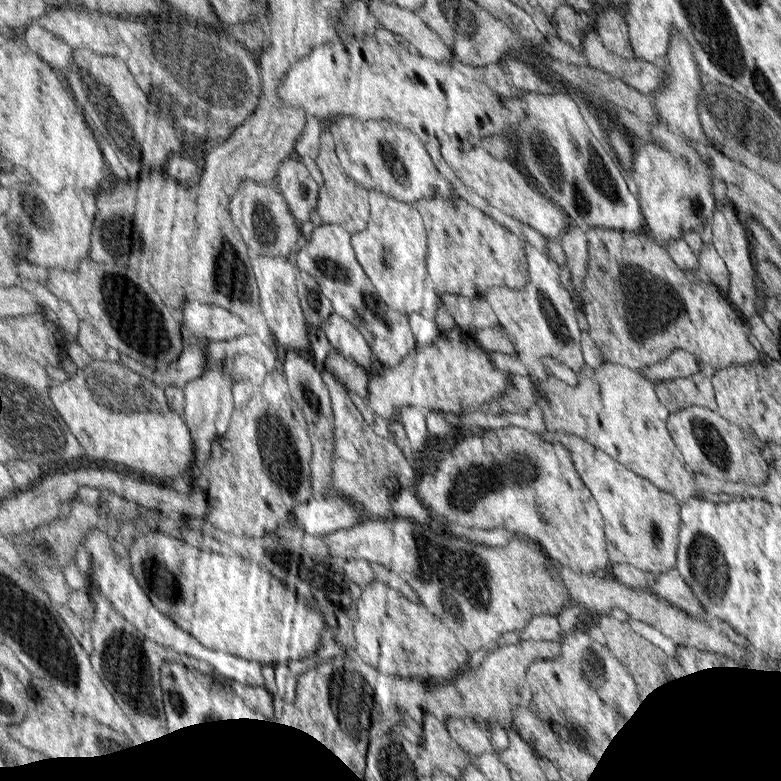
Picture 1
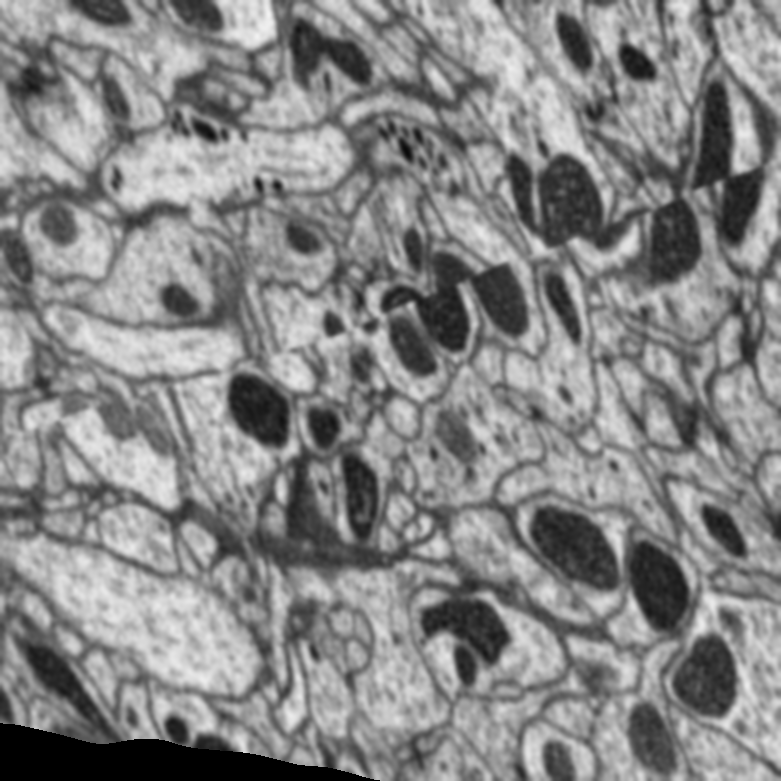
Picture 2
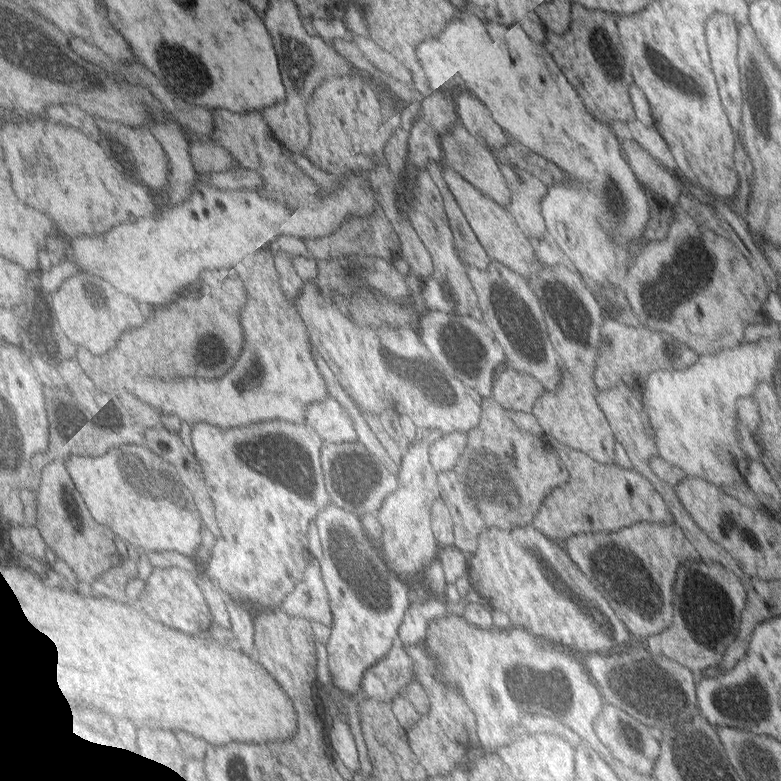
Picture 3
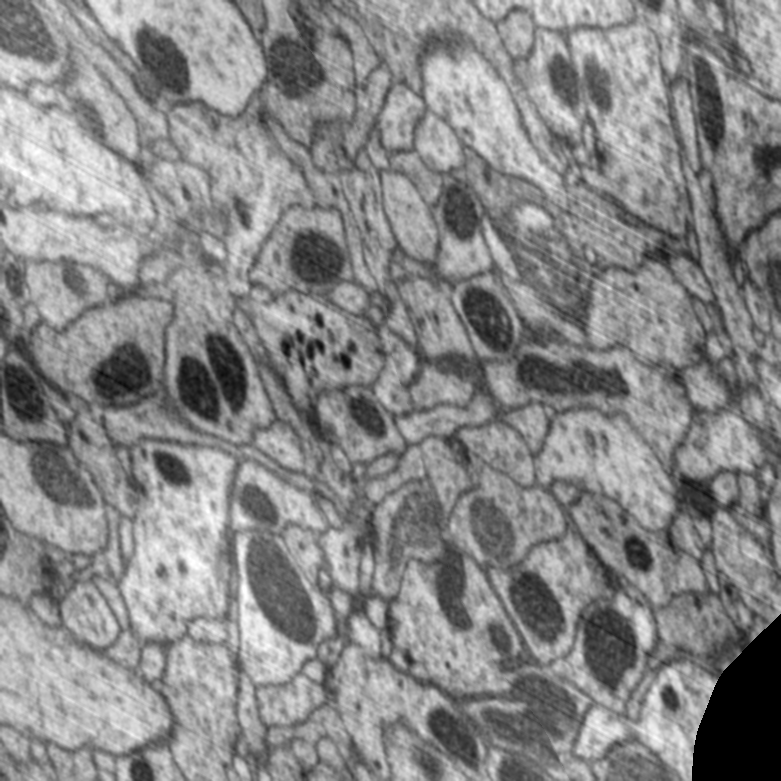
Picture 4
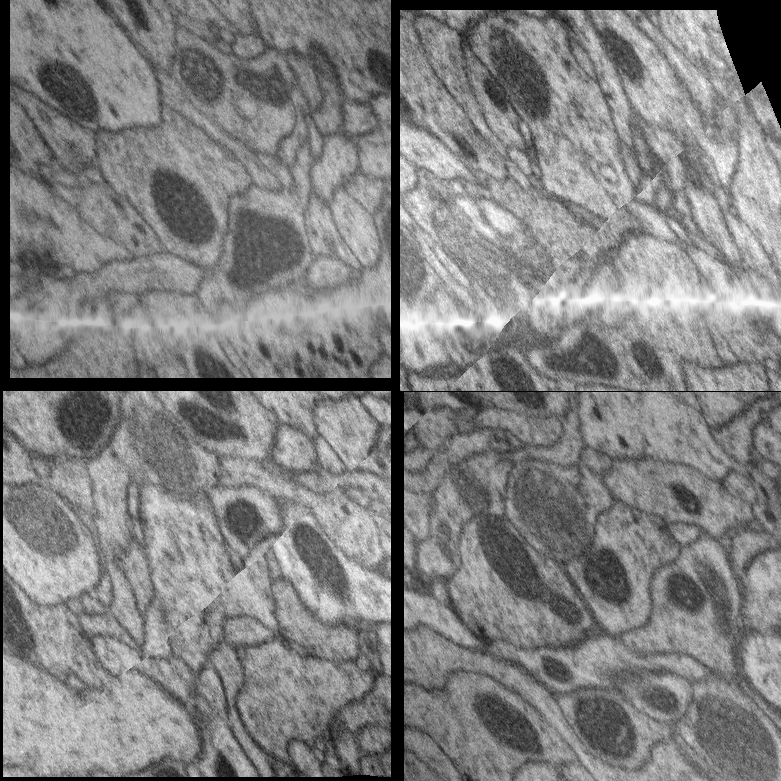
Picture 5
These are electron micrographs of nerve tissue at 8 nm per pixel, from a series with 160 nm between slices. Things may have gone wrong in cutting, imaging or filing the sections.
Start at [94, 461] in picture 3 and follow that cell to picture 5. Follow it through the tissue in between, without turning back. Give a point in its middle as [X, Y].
[37, 534]

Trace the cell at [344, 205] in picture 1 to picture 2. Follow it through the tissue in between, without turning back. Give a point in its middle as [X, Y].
[364, 242]

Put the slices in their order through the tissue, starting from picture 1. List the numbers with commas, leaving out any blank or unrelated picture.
1, 2, 3, 4, 5

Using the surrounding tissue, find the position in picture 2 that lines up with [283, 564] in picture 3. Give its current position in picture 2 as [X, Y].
[254, 522]

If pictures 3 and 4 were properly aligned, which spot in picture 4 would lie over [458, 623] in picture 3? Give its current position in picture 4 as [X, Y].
[360, 647]

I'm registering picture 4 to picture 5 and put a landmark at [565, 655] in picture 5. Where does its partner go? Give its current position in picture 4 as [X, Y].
[502, 715]

